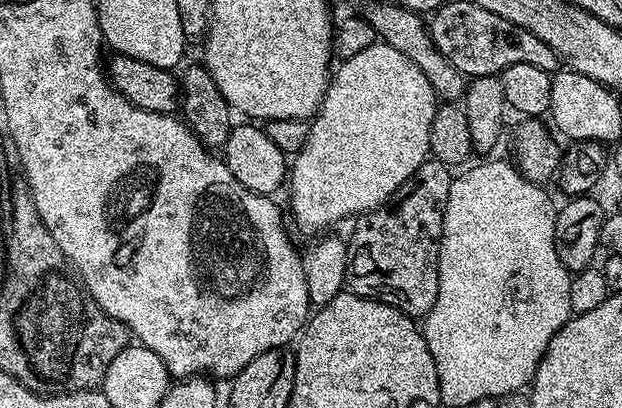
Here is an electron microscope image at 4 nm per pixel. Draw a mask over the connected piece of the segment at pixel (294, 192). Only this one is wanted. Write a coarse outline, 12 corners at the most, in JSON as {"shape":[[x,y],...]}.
{"shape":[[380,40],[332,71],[287,174],[312,236],[430,157],[438,94]]}

